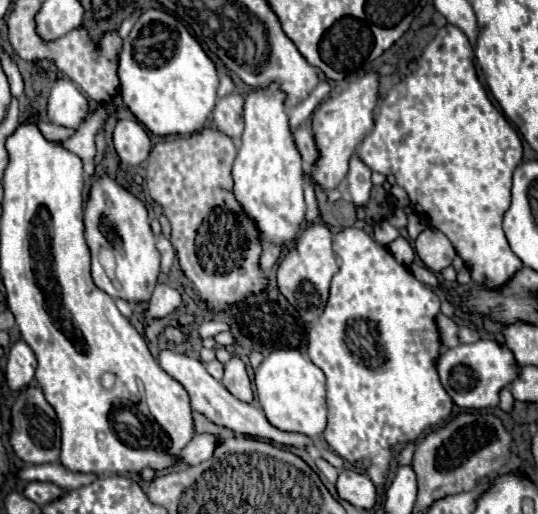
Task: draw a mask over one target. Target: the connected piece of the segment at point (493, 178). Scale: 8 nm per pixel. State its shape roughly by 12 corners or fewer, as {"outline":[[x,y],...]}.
{"outline":[[448,24],[356,154],[392,174],[472,278],[502,232],[522,142]]}

